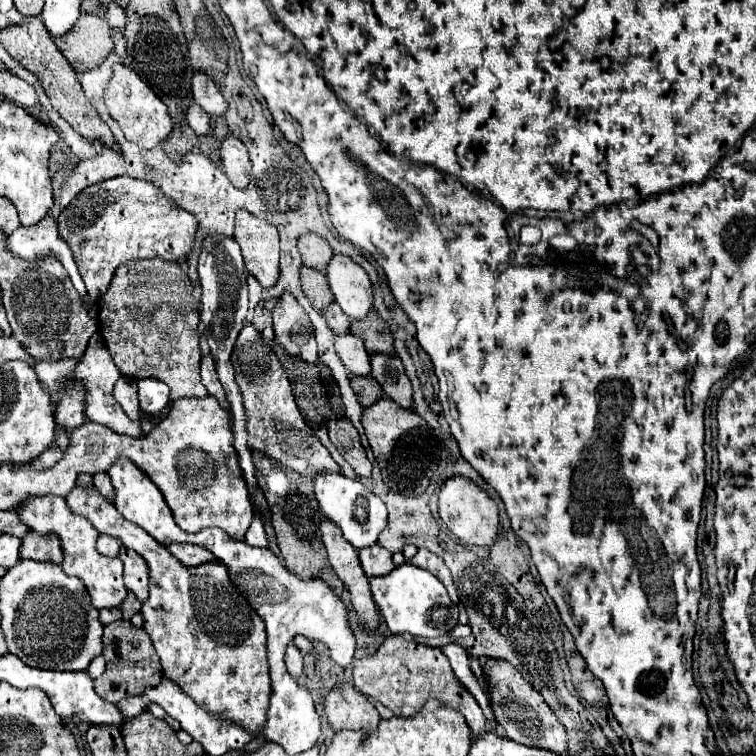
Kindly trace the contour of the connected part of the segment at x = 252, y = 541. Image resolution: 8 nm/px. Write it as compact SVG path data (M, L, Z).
M256 514L248 532L246 532L246 538L244 538L250 546L258 546L258 548L266 548L268 544L268 538L266 538L266 530L264 530L264 522L262 518Z

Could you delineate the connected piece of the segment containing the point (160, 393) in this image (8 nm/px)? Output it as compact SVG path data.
M154 378L138 380L138 406L140 406L140 412L144 416L158 414L168 402L170 402L170 398L168 398L166 384L162 384Z

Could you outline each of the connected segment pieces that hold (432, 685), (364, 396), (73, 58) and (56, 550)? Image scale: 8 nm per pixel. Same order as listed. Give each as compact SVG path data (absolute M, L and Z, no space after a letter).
M388 636L374 654L364 656L362 660L354 660L352 676L354 686L362 694L374 698L376 702L382 702L386 708L394 712L394 716L412 716L426 704L428 698L438 698L446 702L446 706L454 706L458 712L464 714L468 726L472 728L472 738L478 738L484 732L488 732L486 718L478 702L458 682L448 658L442 654L440 648L420 644L414 638L406 636Z
M350 376L350 386L360 398L362 406L372 406L382 396L382 388L370 376Z
M82 14L70 32L54 38L54 44L76 72L98 66L114 50L106 20L92 14Z
M28 532L28 536L22 540L22 546L20 546L20 558L60 564L62 548L58 546L58 540L54 538L38 538L38 534Z

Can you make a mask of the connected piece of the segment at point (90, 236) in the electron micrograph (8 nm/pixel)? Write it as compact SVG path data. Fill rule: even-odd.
M110 178L84 188L58 216L58 234L72 250L78 272L90 298L100 298L110 284L114 268L128 260L162 256L168 262L188 258L194 244L196 218L178 208L150 182Z

